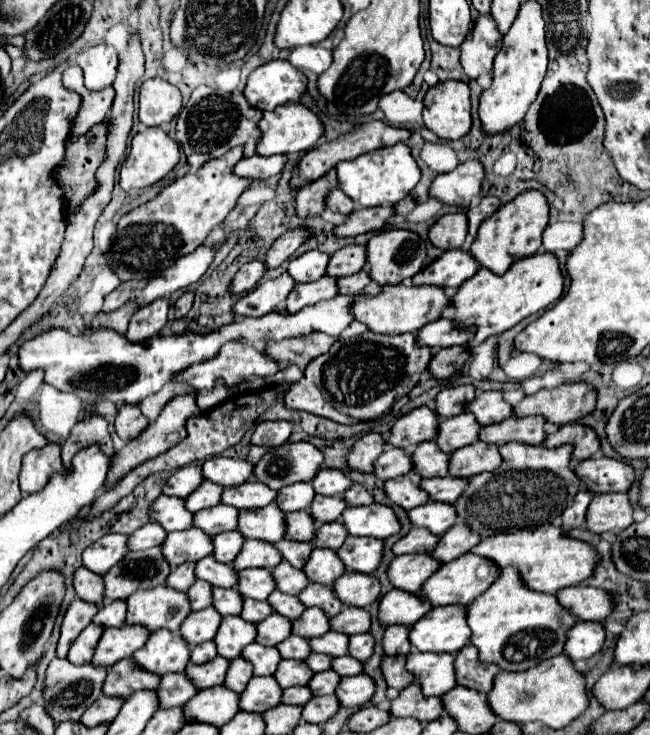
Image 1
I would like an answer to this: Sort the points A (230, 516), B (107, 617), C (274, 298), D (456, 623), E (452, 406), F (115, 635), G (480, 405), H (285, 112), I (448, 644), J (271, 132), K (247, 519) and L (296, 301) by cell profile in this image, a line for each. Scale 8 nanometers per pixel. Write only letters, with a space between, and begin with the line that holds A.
A
B
C
D I
E
F
G
H J
K
L

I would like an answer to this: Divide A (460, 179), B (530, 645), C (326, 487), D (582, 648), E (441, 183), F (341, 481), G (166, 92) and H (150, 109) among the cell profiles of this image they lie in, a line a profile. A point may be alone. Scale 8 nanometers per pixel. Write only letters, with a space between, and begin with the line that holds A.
A E
B
C F
D
G H

